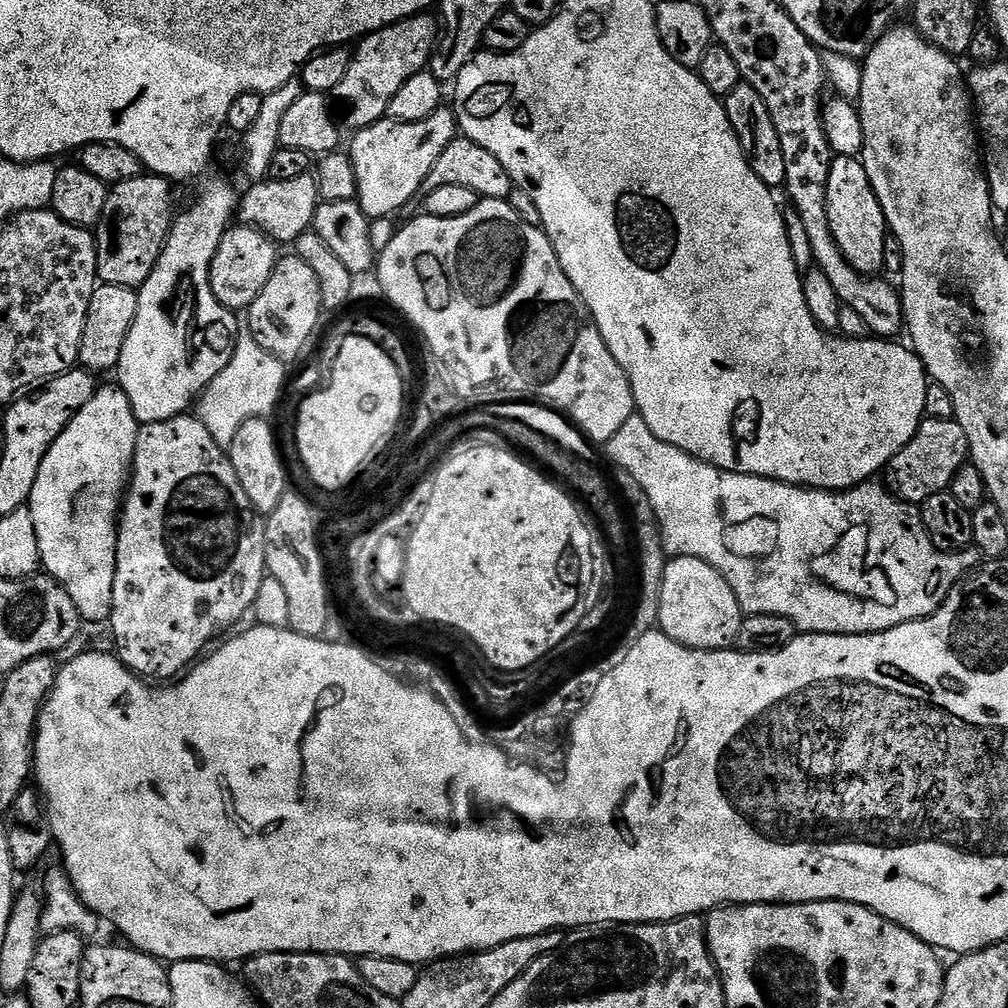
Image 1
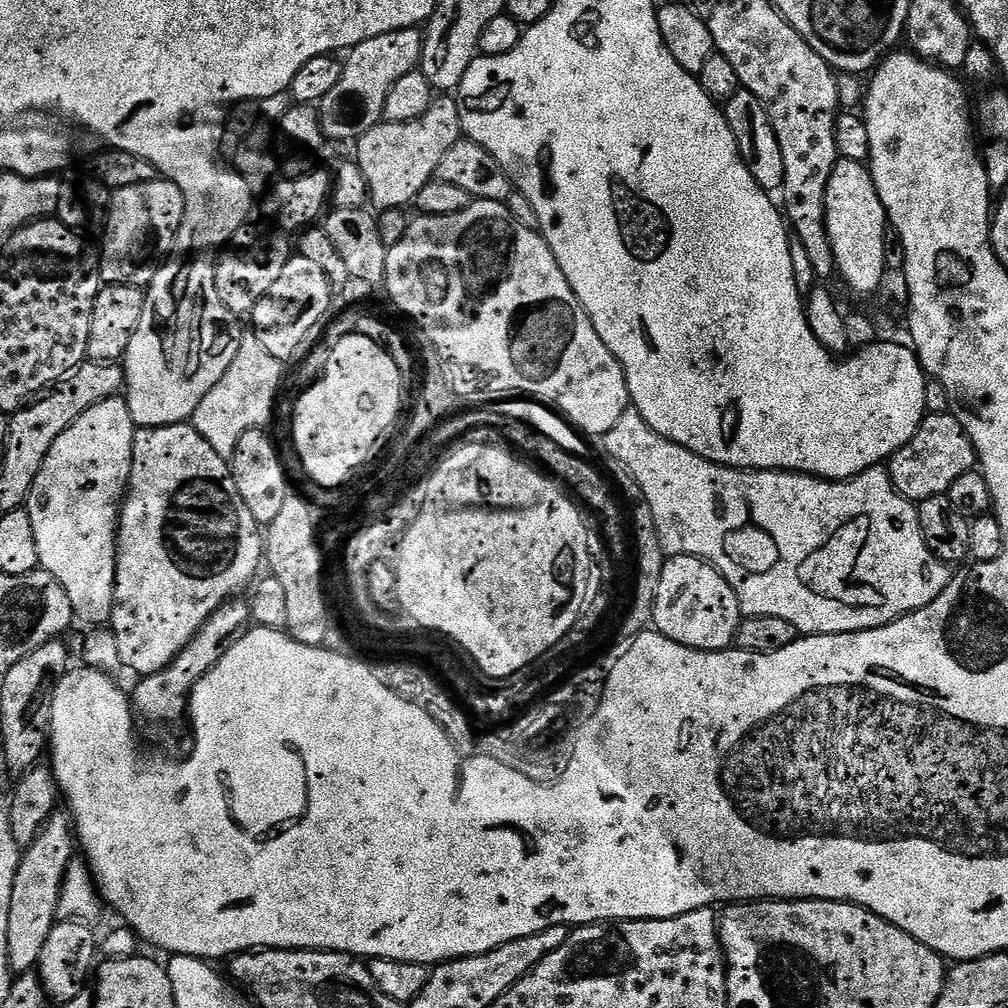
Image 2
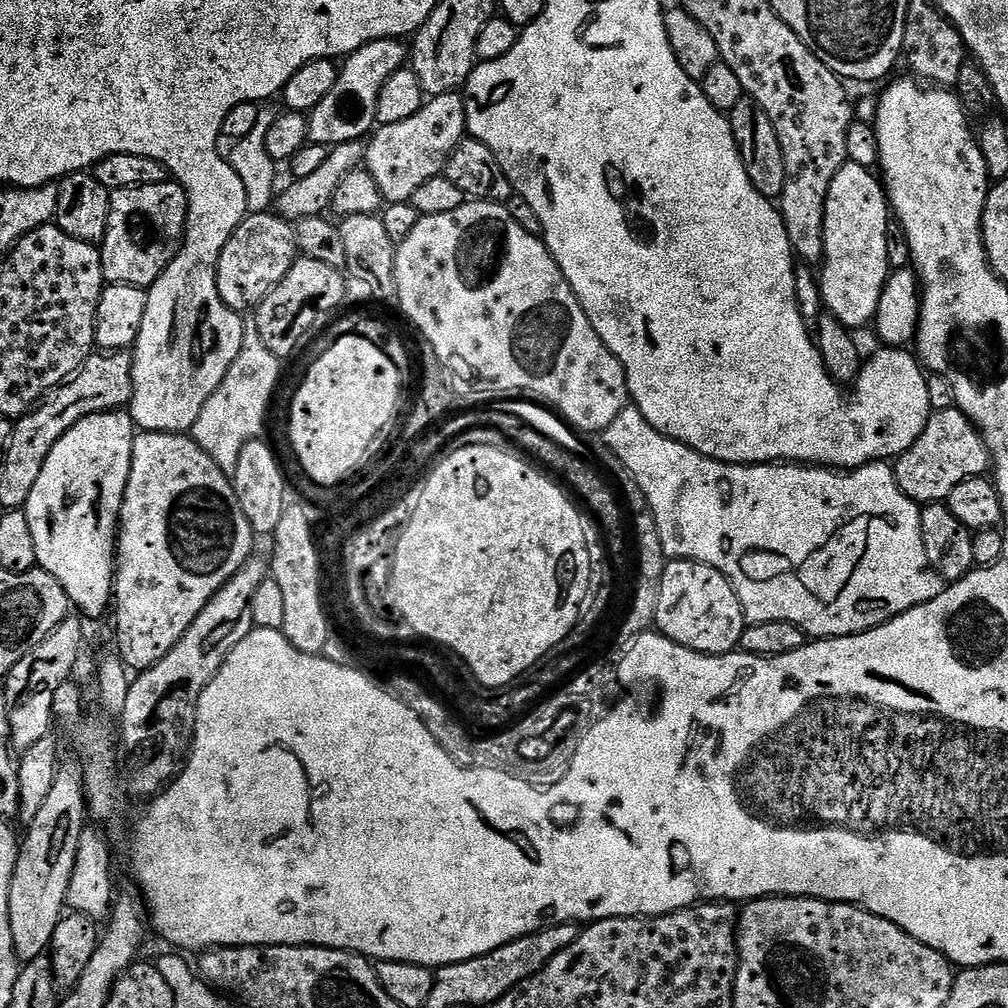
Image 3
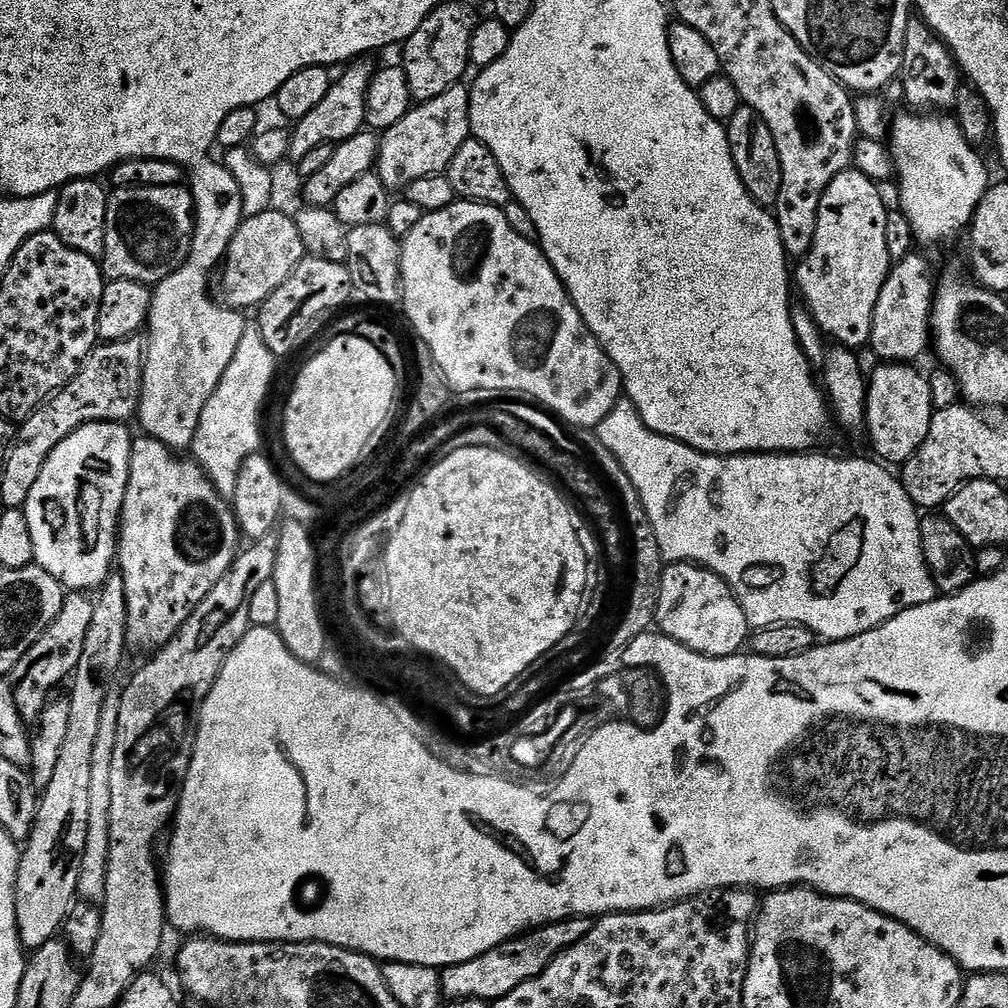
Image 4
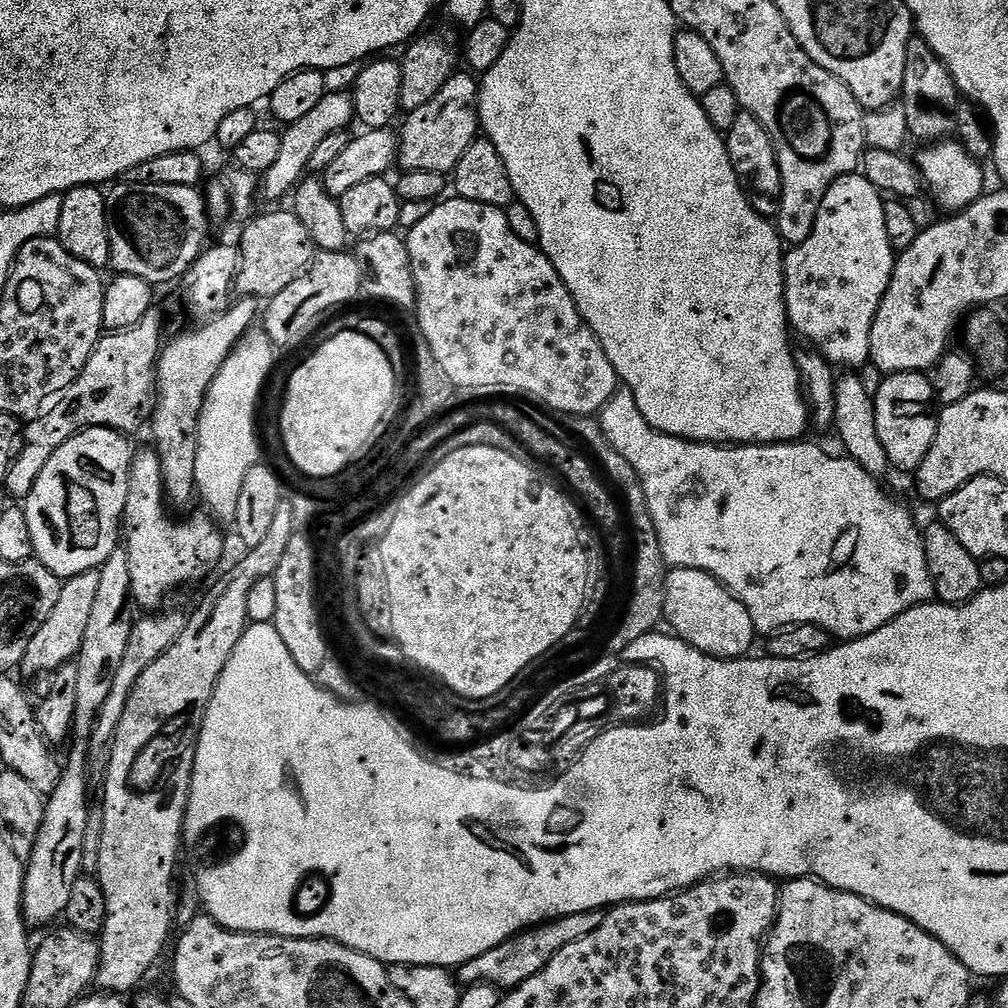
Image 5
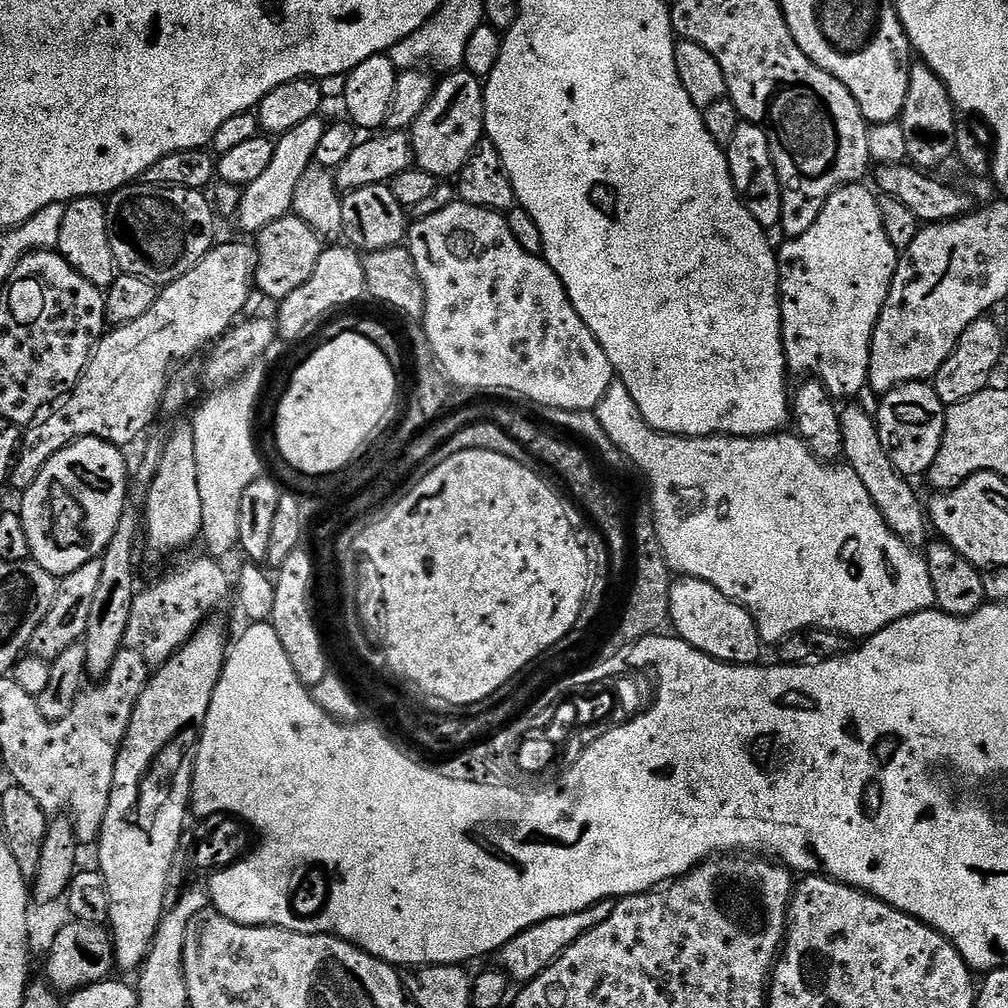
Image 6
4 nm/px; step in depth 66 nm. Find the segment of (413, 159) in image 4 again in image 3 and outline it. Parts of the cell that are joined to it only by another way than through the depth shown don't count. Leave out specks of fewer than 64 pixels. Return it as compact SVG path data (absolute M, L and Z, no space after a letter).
M459 91L431 97L414 118L381 124L371 133L363 167L374 178L378 190L382 190L387 203L409 202L422 182L430 182L430 178L443 173L454 150L465 139L467 126L464 98Z

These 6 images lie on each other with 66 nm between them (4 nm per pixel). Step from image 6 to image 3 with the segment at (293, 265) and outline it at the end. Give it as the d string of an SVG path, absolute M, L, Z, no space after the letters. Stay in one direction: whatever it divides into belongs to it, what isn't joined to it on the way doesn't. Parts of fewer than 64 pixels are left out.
M272 210L245 216L218 258L216 285L222 302L241 314L255 309L286 278L297 258L296 230L289 221Z

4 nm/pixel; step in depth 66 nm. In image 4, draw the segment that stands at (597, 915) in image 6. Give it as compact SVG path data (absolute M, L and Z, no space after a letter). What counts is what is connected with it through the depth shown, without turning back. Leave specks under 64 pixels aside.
M571 916L553 924L534 928L530 932L525 932L523 936L515 936L478 958L470 958L470 962L452 964L440 974L445 997L449 1001L501 1000L506 994L510 994L510 990L518 990L522 982L538 978L538 974L542 974L542 970L546 970L546 966L550 966L550 962L554 962L554 958L558 958L562 950L570 950L574 942L582 942L582 938L590 934L593 923L591 916Z

